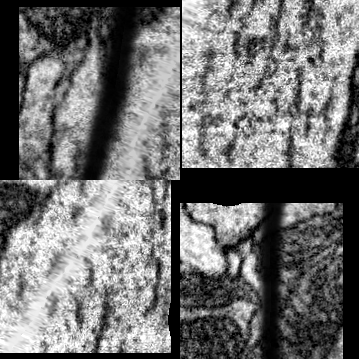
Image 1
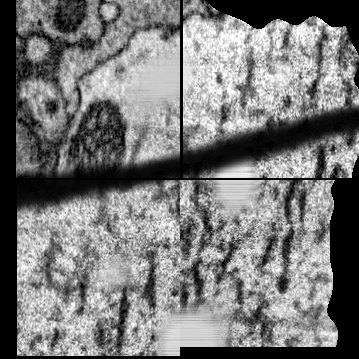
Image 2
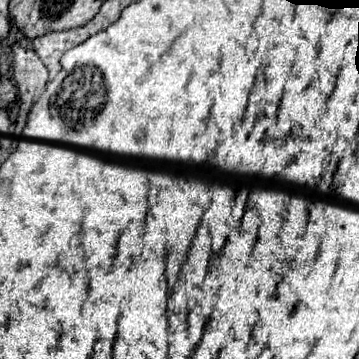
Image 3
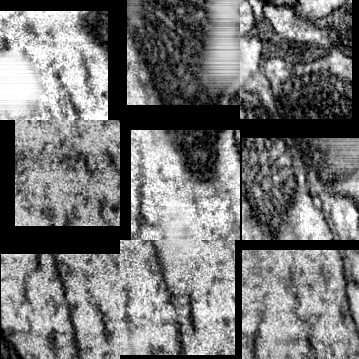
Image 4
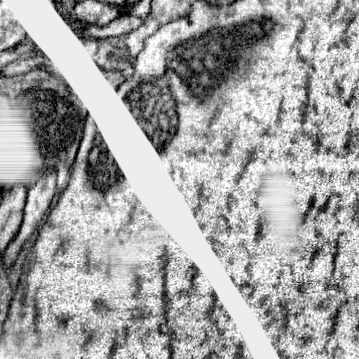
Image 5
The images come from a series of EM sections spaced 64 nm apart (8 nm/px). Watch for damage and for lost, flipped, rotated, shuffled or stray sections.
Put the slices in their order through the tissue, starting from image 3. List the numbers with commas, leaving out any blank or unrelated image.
3, 2, 5, 4, 1

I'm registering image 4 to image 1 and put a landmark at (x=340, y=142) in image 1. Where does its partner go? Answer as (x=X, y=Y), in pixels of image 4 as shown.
(x=15, y=358)

